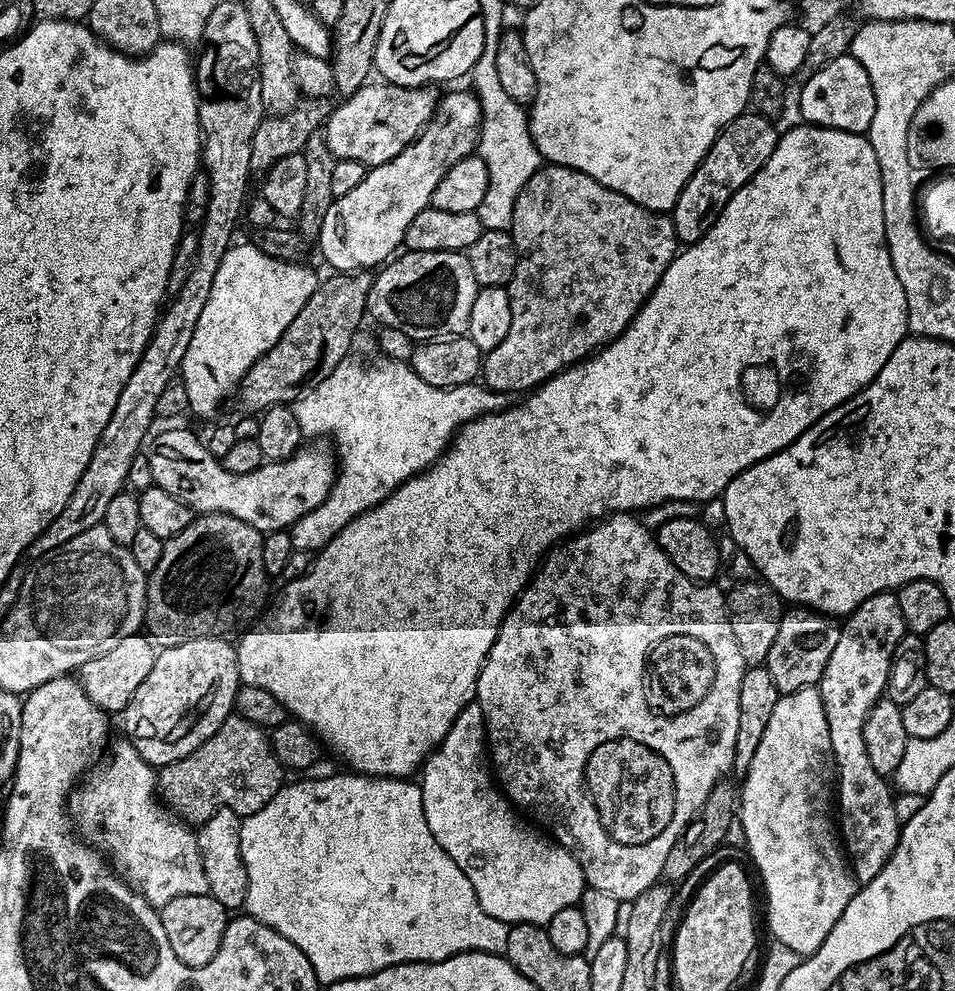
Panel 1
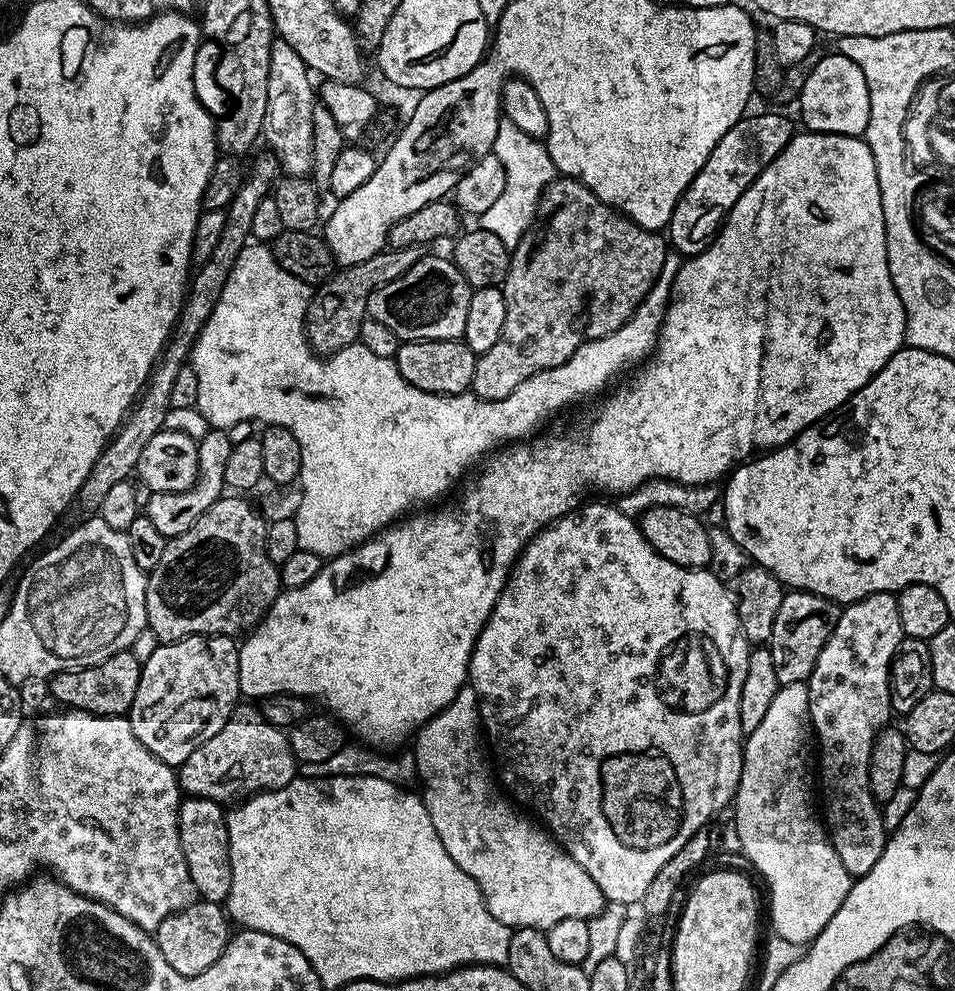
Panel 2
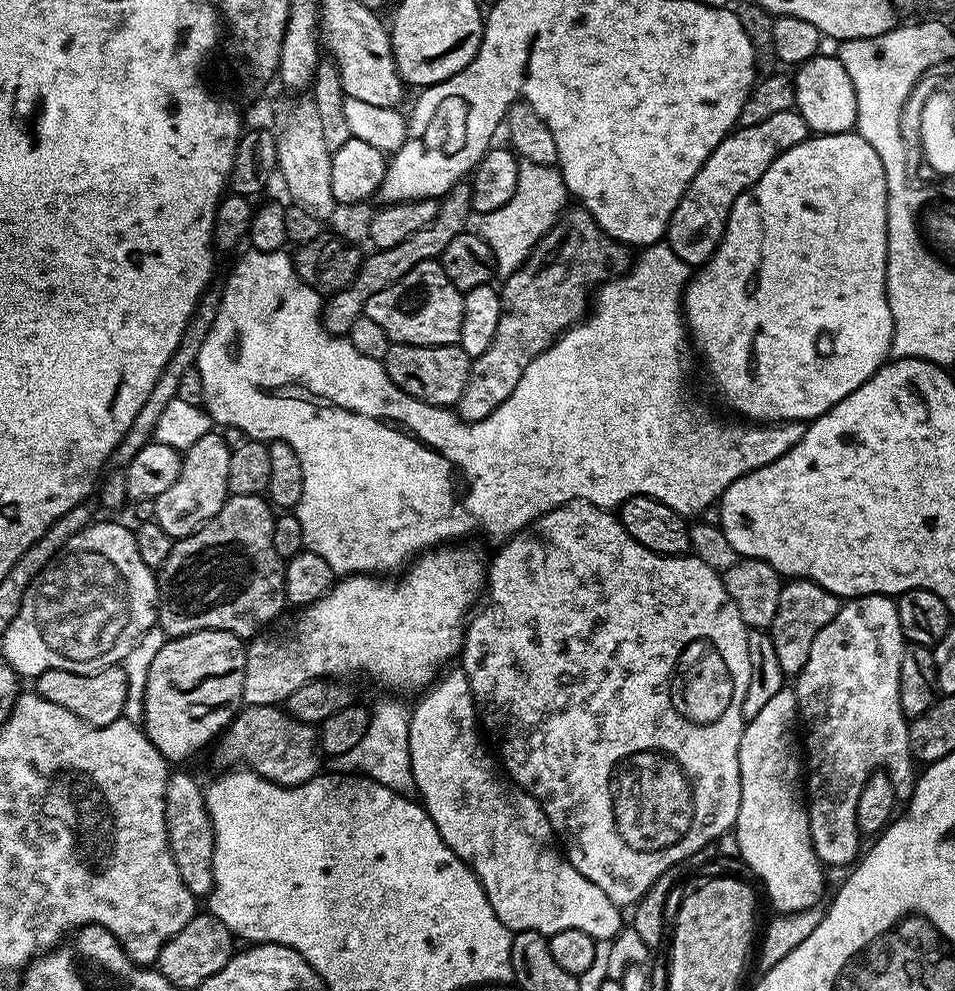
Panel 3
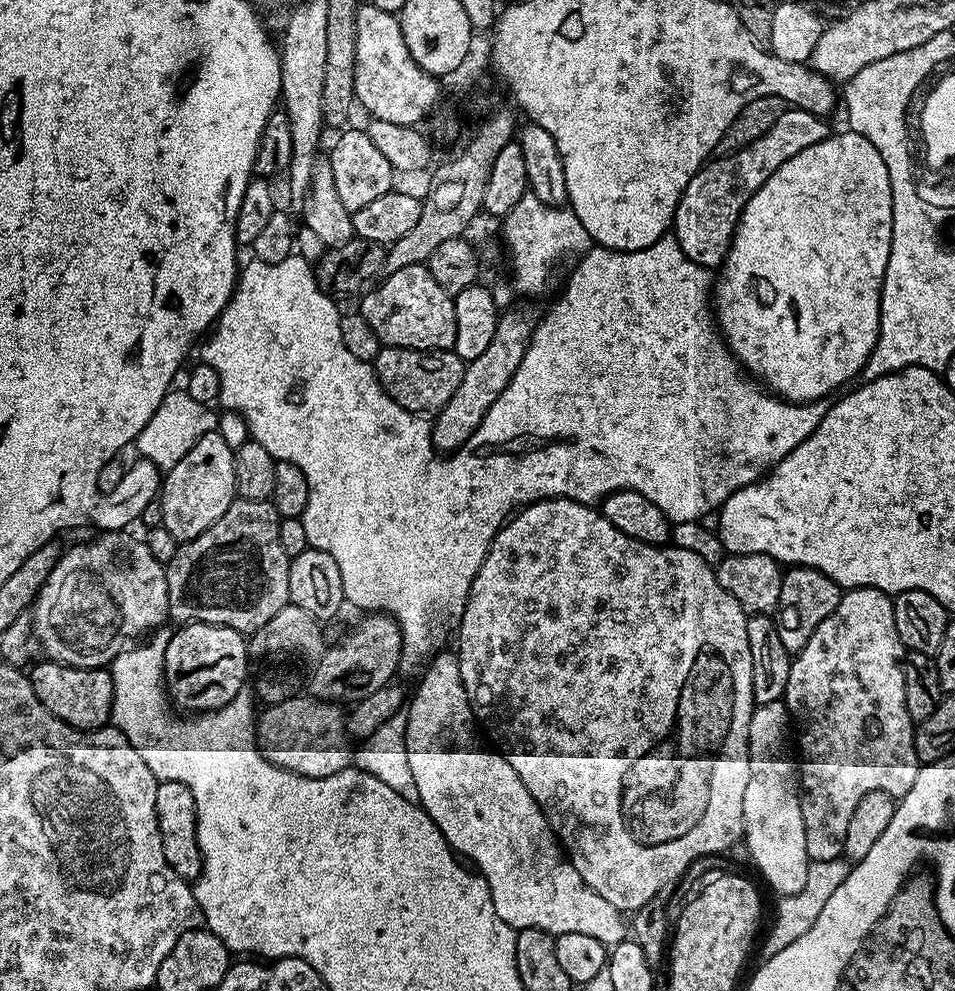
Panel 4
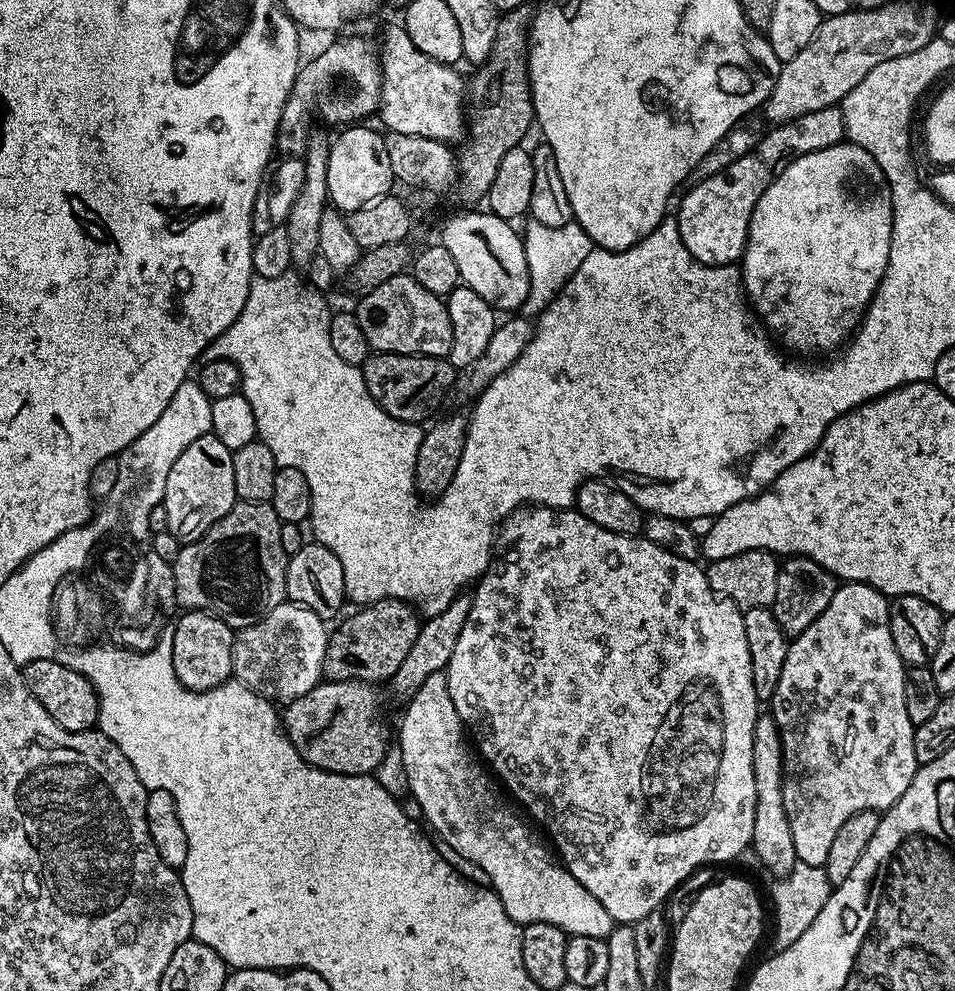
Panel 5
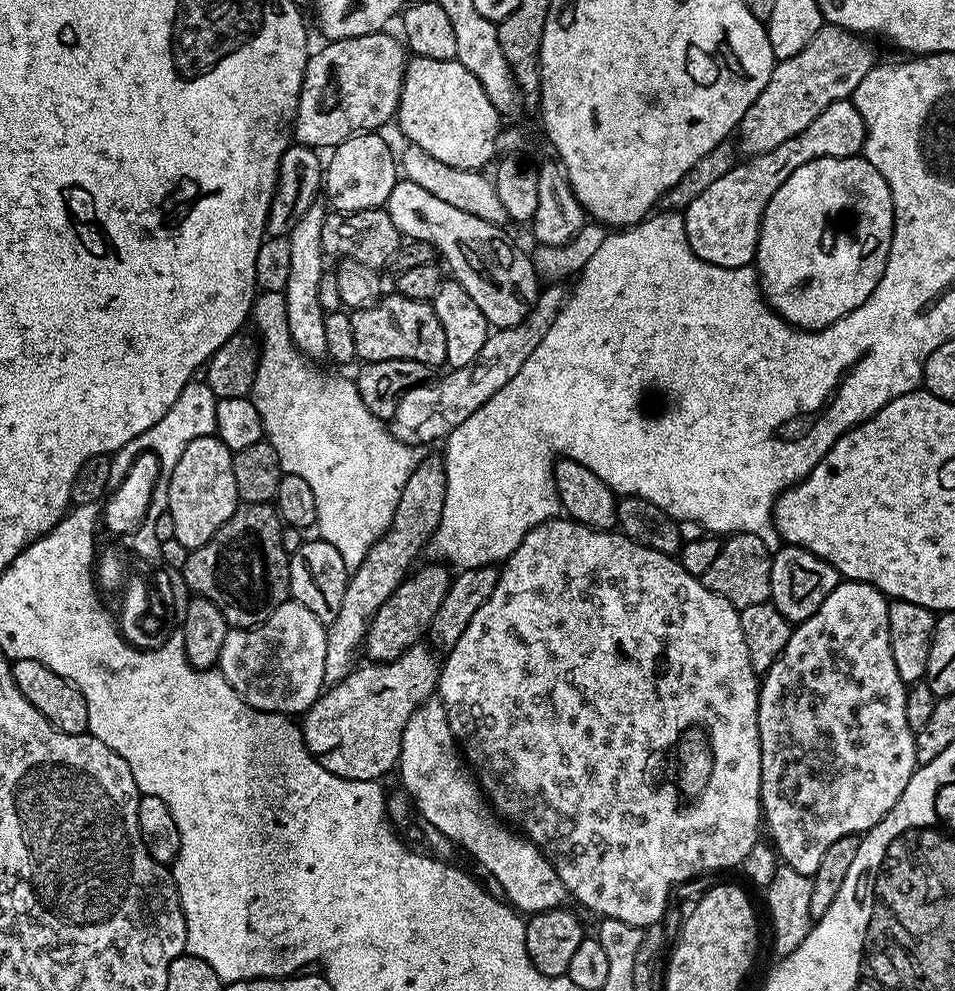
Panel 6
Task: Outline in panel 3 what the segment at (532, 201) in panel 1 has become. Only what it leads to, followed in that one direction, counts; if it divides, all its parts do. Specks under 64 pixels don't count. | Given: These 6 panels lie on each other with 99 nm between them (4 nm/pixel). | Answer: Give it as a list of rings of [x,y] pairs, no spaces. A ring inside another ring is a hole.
[[[572,206],[563,211],[559,220],[533,246],[524,264],[517,268],[516,272],[509,274],[503,281],[504,288],[499,289],[498,330],[494,330],[494,342],[486,346],[486,354],[473,359],[466,390],[462,390],[462,398],[454,406],[460,419],[467,424],[473,424],[486,418],[498,406],[502,406],[502,402],[506,402],[506,398],[514,394],[514,386],[518,386],[518,378],[526,374],[526,366],[530,366],[530,362],[534,362],[534,358],[545,352],[562,333],[583,321],[590,308],[590,290],[612,279],[613,276],[627,272],[632,267],[634,256],[633,253],[628,252],[631,252],[629,245],[611,240],[600,229],[598,222],[594,222],[594,218],[586,209]]]

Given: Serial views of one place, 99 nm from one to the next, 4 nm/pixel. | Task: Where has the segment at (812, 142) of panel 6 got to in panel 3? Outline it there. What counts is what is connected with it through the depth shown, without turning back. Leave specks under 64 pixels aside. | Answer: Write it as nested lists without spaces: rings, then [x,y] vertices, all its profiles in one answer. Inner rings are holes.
[[[800,110],[773,114],[771,118],[762,118],[754,126],[737,127],[725,136],[724,141],[714,149],[710,158],[698,170],[696,177],[690,182],[686,194],[678,202],[674,214],[668,223],[666,243],[690,266],[699,266],[712,259],[720,239],[730,218],[730,210],[734,202],[790,146],[798,146],[798,142],[808,139],[810,129],[805,113]]]

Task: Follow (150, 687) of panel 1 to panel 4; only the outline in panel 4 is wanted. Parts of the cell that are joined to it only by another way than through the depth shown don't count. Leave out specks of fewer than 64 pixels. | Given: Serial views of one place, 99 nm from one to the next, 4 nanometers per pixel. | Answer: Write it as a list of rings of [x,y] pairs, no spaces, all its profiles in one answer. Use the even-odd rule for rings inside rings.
[[[185,624],[173,631],[164,655],[164,686],[171,703],[188,714],[213,712],[243,691],[250,661],[247,639],[233,628],[217,624]]]

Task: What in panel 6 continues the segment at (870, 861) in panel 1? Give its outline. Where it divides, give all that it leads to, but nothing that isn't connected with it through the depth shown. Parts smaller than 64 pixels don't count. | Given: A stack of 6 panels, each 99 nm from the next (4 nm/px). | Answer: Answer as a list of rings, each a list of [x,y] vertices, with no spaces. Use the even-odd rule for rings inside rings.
[[[844,580],[835,588],[830,590],[830,594],[826,598],[826,602],[822,602],[822,606],[818,606],[818,610],[810,618],[806,618],[801,624],[795,625],[792,630],[790,642],[786,642],[786,650],[782,650],[782,654],[774,662],[774,666],[770,666],[768,672],[763,673],[762,679],[758,684],[760,697],[758,698],[758,738],[760,739],[760,810],[762,813],[762,824],[772,837],[770,843],[776,849],[776,855],[785,865],[792,867],[799,874],[812,877],[818,870],[818,866],[822,862],[822,854],[826,854],[826,846],[838,842],[838,838],[846,838],[847,836],[860,836],[865,832],[869,832],[878,821],[887,814],[894,806],[894,802],[898,802],[898,798],[902,798],[902,790],[906,790],[906,782],[910,782],[910,778],[918,767],[916,763],[916,737],[914,729],[906,722],[906,685],[902,682],[902,678],[898,678],[898,666],[894,666],[894,654],[890,650],[890,618],[888,617],[889,597],[880,592],[873,584],[863,584],[861,580]]]

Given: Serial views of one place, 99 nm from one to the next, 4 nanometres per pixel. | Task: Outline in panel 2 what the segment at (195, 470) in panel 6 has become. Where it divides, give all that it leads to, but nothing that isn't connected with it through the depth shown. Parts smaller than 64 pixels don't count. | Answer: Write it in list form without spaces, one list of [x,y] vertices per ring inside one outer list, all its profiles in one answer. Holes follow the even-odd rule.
[[[209,429],[203,440],[198,444],[200,450],[200,474],[196,484],[185,492],[154,492],[150,498],[150,506],[146,514],[150,522],[154,522],[162,535],[169,538],[182,534],[214,506],[220,497],[225,495],[224,479],[226,478],[226,465],[230,459],[232,444],[228,441],[228,433],[225,429]]]

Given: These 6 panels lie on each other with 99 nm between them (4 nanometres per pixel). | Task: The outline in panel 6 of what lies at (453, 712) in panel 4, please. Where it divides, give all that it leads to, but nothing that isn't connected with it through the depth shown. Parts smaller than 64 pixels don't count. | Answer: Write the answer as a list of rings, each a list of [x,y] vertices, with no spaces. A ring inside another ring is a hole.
[[[428,700],[417,706],[414,714],[410,714],[410,722],[406,722],[406,730],[402,734],[399,772],[405,790],[412,795],[412,800],[416,803],[417,810],[424,815],[425,822],[430,827],[437,828],[446,839],[453,840],[462,851],[469,852],[496,879],[497,886],[504,891],[503,899],[517,912],[531,914],[565,907],[569,894],[552,863],[544,857],[537,844],[533,844],[527,836],[505,823],[488,803],[484,789],[470,771],[460,745],[456,743],[456,735],[450,730],[448,712],[444,709],[443,700]]]

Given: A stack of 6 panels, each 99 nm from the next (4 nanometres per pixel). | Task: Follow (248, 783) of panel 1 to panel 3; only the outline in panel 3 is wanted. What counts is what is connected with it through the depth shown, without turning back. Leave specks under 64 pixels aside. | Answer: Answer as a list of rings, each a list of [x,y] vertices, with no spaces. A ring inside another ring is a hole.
[[[261,702],[241,707],[215,748],[217,758],[225,760],[228,766],[243,766],[247,771],[257,772],[262,778],[287,788],[305,784],[321,771],[322,753],[318,747],[317,729],[298,722],[276,704]]]

